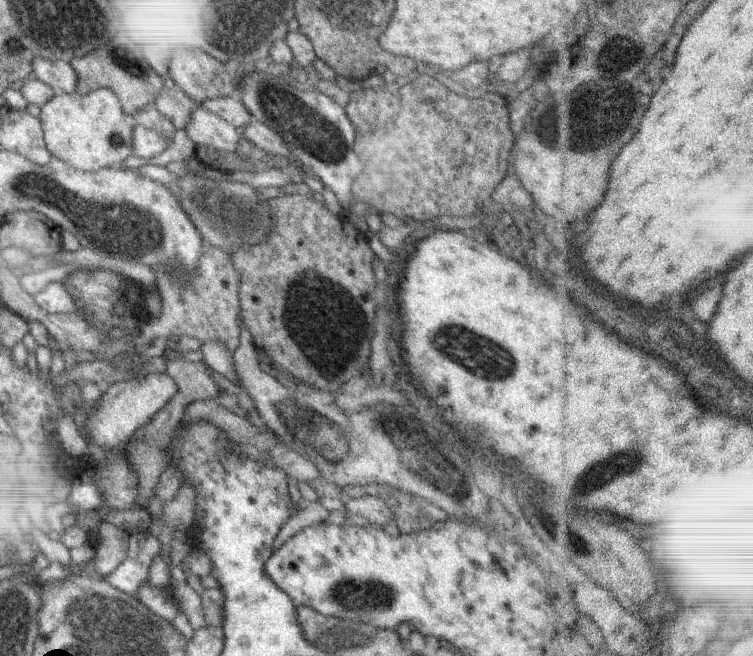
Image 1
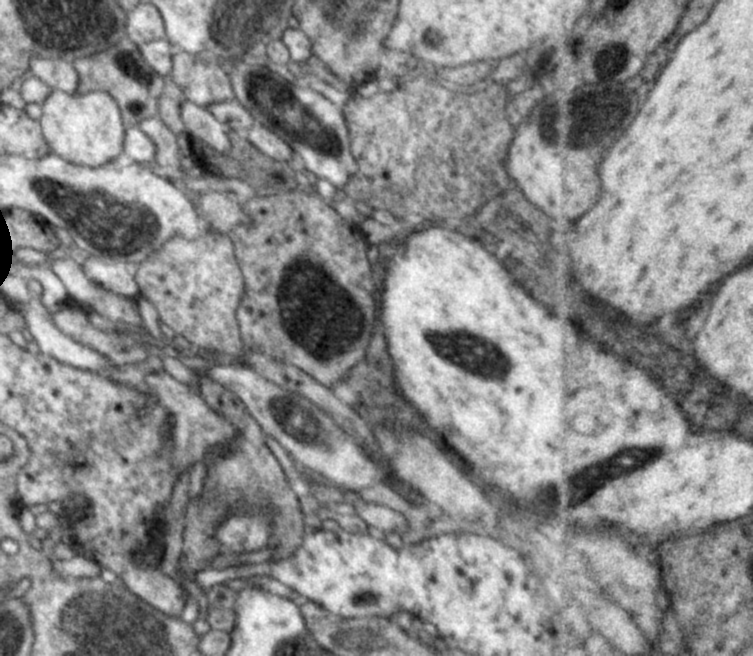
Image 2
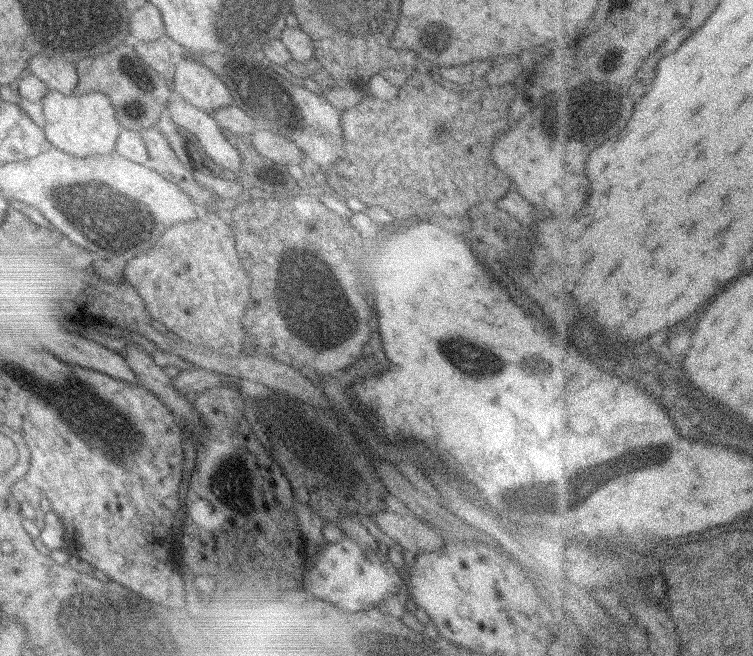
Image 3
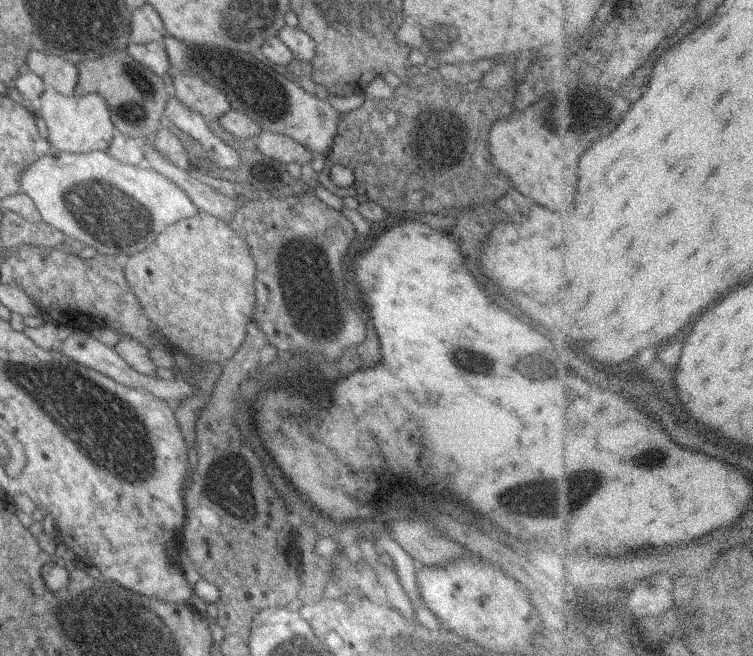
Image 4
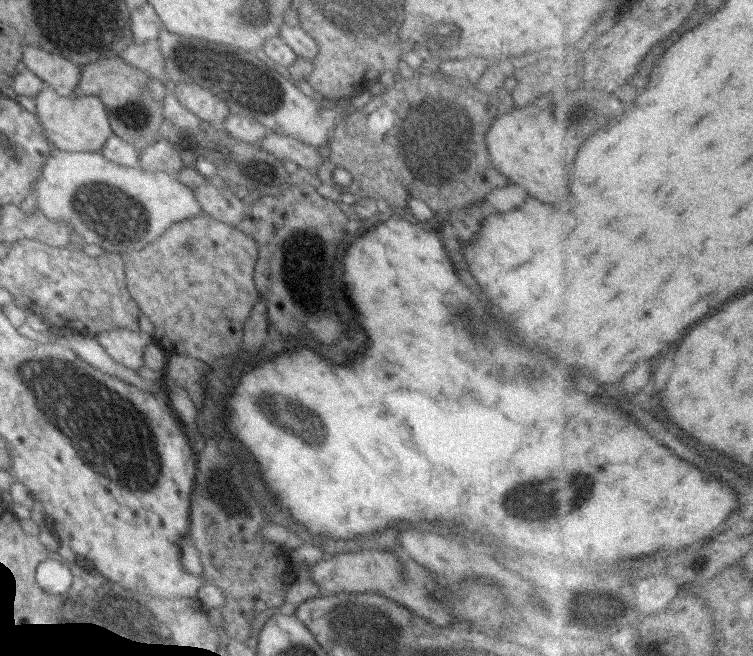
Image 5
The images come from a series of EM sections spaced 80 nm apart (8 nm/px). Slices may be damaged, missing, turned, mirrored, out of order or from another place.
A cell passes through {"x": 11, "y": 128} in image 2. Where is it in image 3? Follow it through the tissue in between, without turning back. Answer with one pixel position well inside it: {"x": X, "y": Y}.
{"x": 2, "y": 133}

